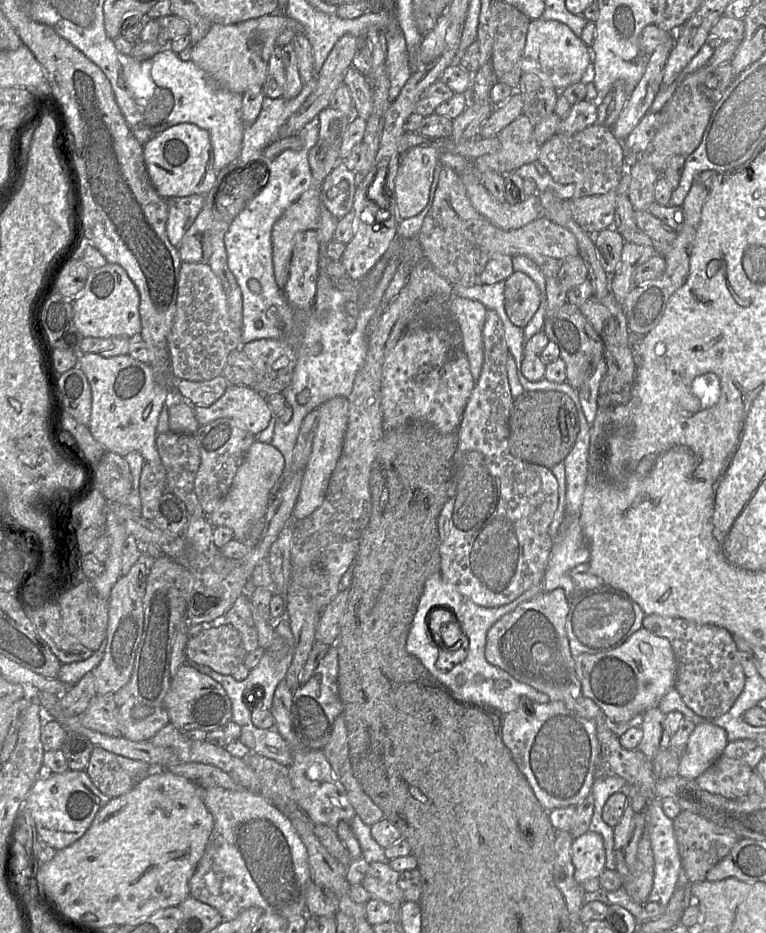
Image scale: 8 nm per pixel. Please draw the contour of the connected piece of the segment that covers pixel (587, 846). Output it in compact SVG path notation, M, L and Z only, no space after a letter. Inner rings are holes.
M587 831L572 843L574 880L582 885L586 880L599 878L606 870L606 852L601 835Z

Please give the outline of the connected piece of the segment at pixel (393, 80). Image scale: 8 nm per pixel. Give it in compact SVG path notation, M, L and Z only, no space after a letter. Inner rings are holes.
M397 23L395 29L386 29L386 39L387 70L390 82L388 96L390 102L393 102L413 72L409 64L404 33Z

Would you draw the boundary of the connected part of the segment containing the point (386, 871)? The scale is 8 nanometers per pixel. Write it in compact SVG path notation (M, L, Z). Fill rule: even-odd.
M373 862L365 874L361 885L371 897L378 898L391 906L399 906L404 901L398 885L399 872L386 862Z

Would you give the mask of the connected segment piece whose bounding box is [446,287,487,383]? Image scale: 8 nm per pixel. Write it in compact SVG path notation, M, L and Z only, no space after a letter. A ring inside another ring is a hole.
M454 287L446 303L459 328L462 347L476 383L484 361L482 330L487 308L480 302L459 297L454 293Z

